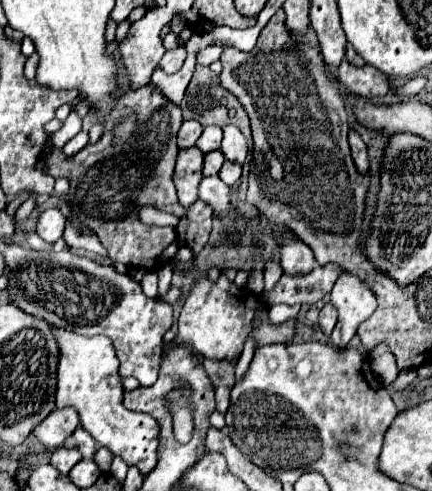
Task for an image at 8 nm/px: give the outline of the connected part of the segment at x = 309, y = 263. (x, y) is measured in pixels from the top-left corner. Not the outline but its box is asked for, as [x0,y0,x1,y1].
[281,233,317,275]

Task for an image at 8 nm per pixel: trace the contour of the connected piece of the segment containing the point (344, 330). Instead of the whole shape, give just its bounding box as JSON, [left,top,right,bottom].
[329,273,377,349]

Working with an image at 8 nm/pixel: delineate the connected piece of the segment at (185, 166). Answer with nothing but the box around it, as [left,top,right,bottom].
[173,147,203,209]

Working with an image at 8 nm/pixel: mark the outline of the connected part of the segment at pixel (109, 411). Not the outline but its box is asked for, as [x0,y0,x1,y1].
[51,327,159,475]

